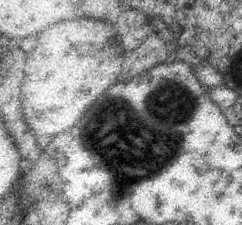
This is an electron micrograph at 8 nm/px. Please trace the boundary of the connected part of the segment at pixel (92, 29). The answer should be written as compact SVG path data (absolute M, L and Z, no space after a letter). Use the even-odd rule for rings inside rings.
M94 17L66 21L46 29L38 37L38 45L28 57L28 69L20 89L25 125L42 137L53 137L76 127L82 115L89 111L88 107L108 87L116 83L116 79L90 79L90 75L116 77L122 71L127 51L120 43L118 29L115 23L111 23L110 18L104 20ZM82 49L92 49L92 51L82 51Z

